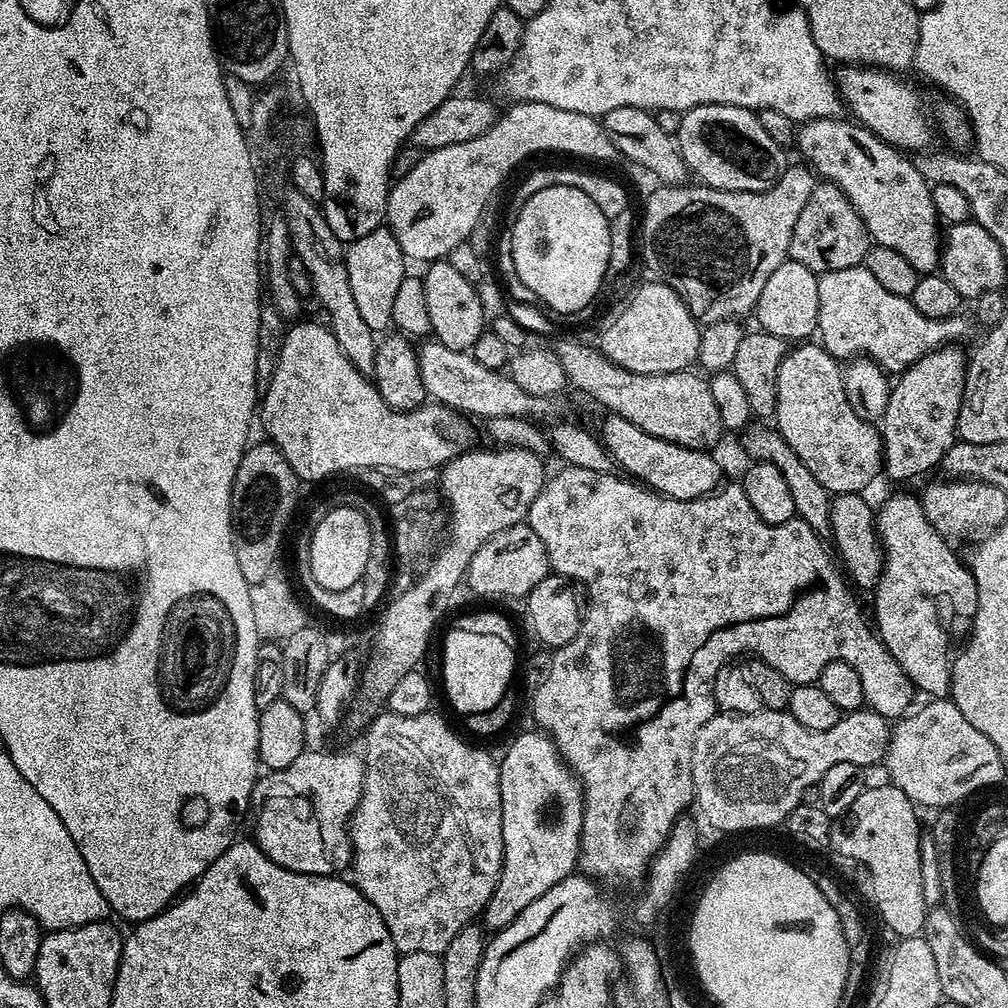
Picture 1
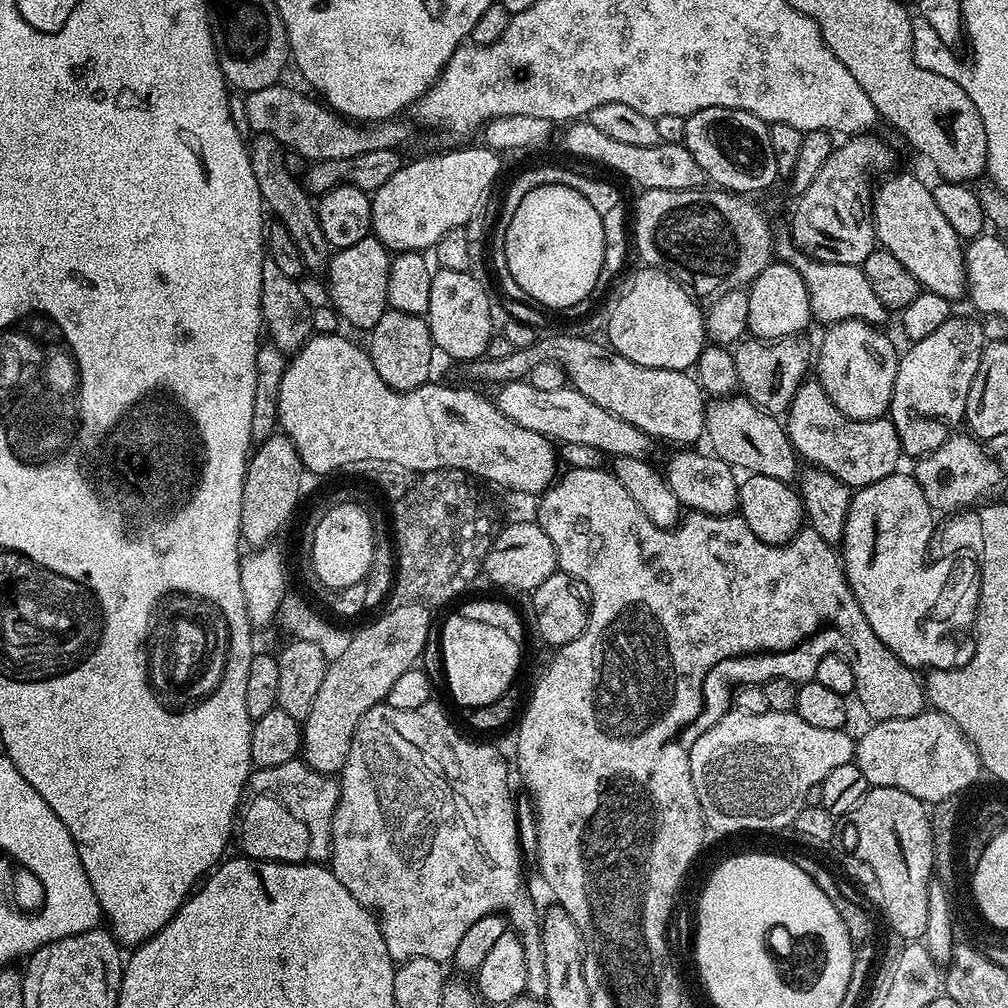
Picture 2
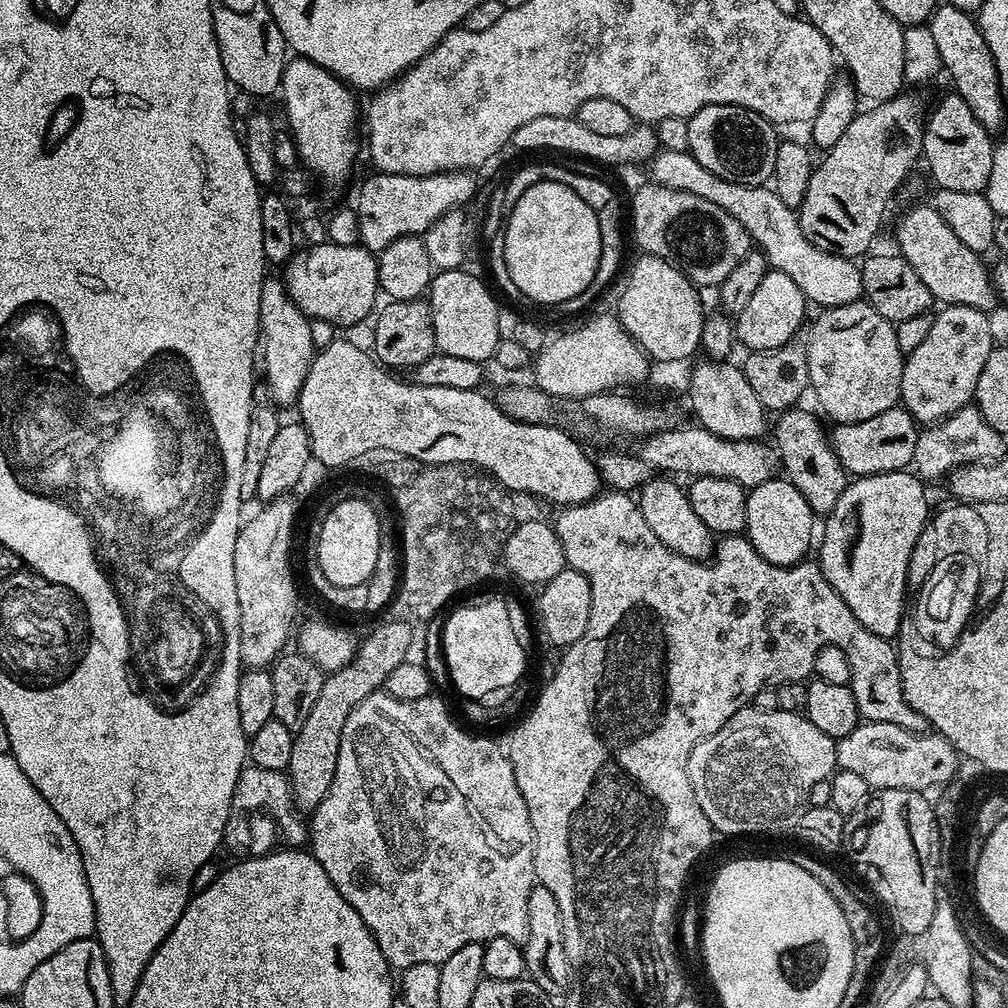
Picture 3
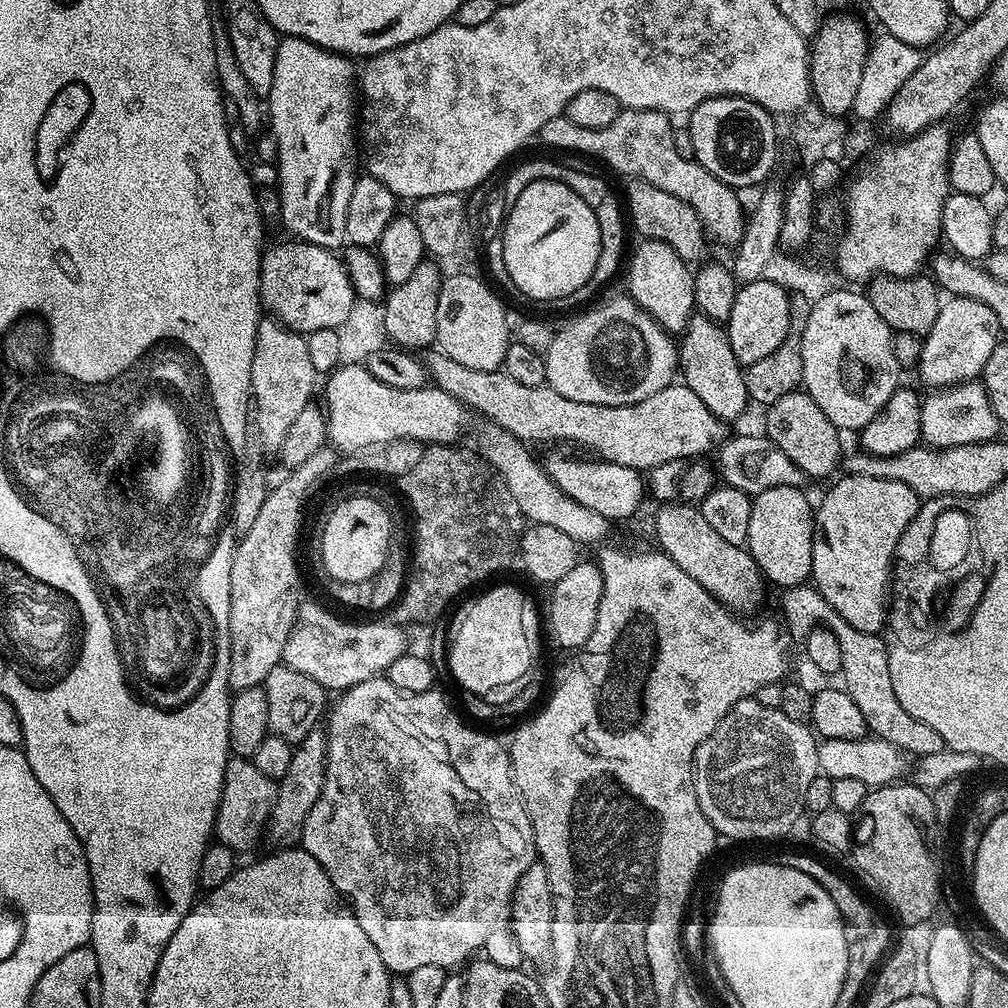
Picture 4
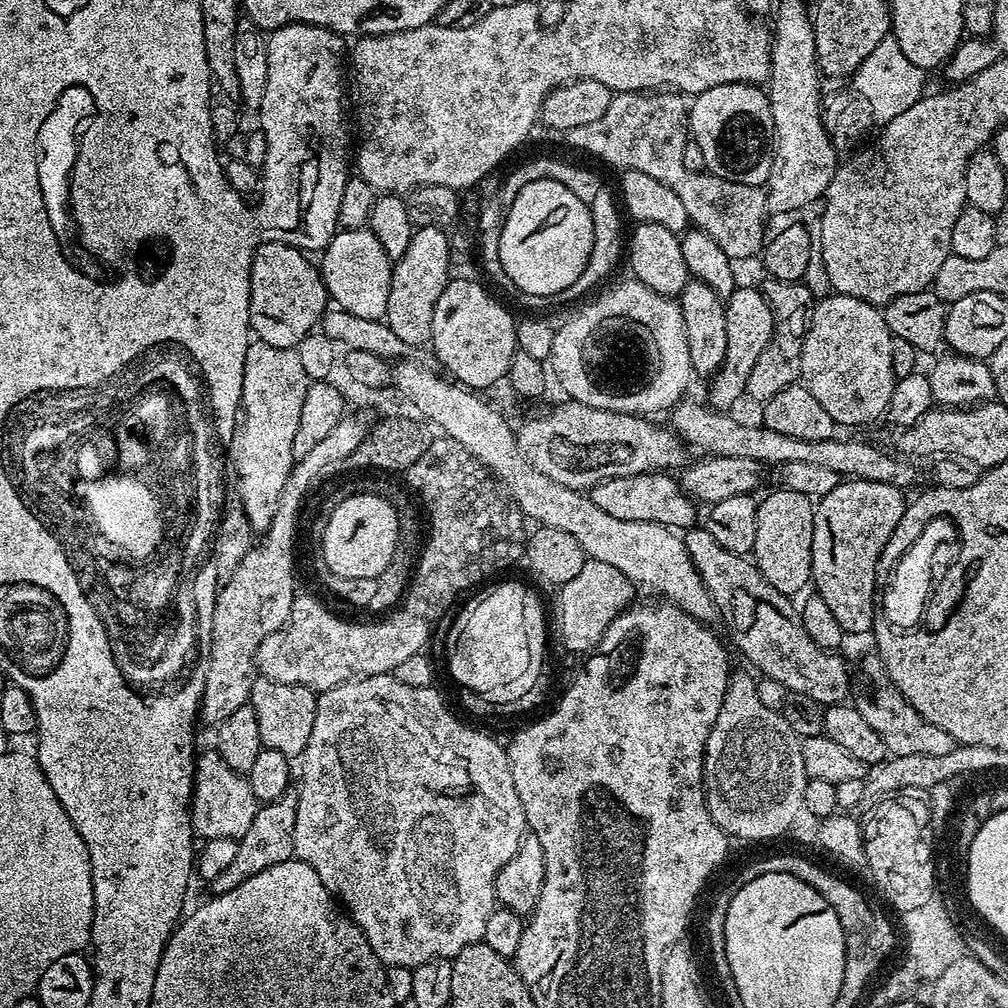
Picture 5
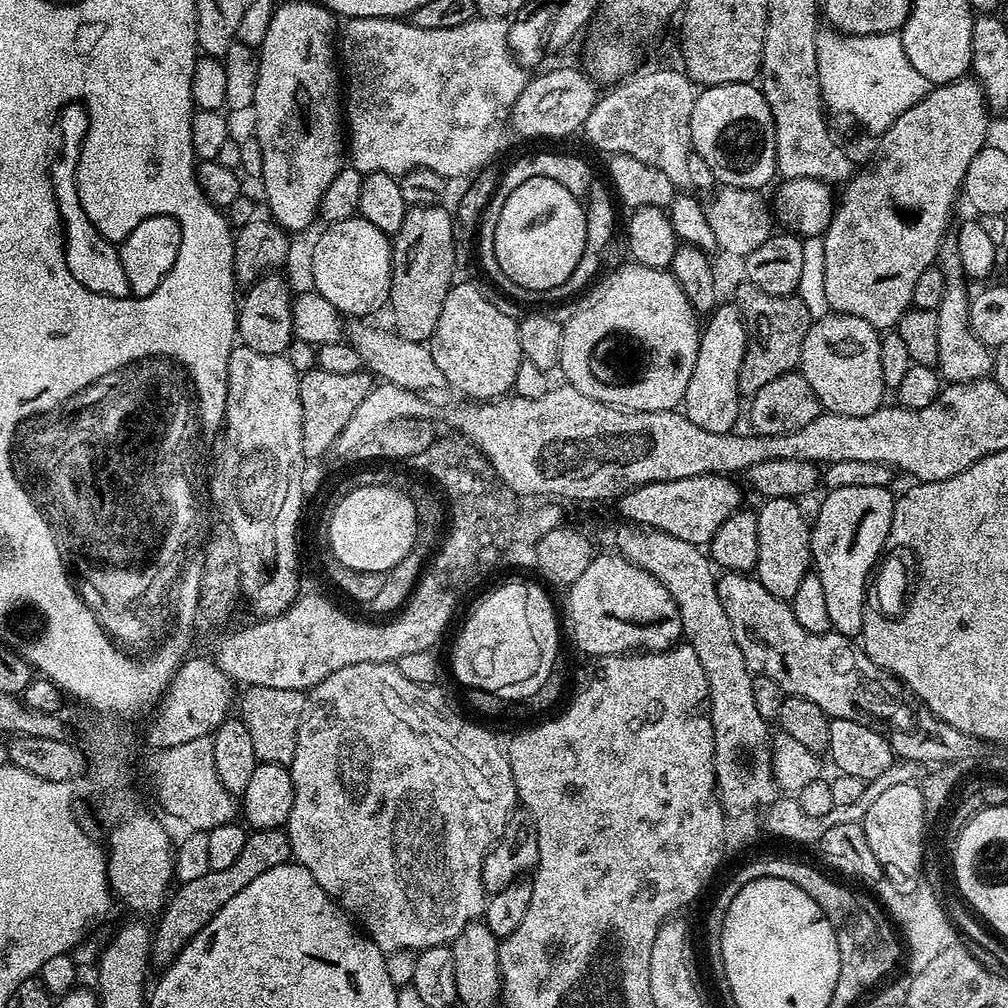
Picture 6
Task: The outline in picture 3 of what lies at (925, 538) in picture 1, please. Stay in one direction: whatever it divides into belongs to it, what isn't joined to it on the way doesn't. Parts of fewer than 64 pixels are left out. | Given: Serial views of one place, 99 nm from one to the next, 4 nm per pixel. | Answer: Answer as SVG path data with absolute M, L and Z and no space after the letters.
M908 470L857 476L842 490L838 506L829 512L824 537L819 537L818 563L826 582L850 606L854 618L883 640L892 640L904 620L908 567L920 535L930 524L925 481Z

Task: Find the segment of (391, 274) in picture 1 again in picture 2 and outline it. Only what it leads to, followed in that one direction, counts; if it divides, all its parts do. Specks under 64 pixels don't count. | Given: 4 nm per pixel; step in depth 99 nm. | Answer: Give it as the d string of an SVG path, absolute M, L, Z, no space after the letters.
M375 235L362 238L362 242L354 242L354 246L339 249L329 259L326 275L328 275L328 296L330 304L341 317L349 320L356 328L370 330L382 318L388 307L388 266L389 249Z

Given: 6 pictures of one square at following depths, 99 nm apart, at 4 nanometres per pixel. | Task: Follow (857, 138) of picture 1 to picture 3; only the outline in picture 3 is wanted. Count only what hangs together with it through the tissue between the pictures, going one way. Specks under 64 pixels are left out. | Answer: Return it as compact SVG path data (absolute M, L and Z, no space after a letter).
M924 202L917 208L910 209L897 222L896 244L900 247L897 248L899 255L903 256L906 262L910 262L910 266L914 266L914 274L918 274L918 278L922 278L922 282L926 282L926 290L930 290L933 301L944 306L950 304L970 306L987 313L992 312L997 307L996 285L992 283L989 265L986 266L980 261L983 260L981 253L970 250L970 246L964 245L954 235L954 230L950 230L950 226L946 226L946 222L942 222L938 210L934 210L931 203Z

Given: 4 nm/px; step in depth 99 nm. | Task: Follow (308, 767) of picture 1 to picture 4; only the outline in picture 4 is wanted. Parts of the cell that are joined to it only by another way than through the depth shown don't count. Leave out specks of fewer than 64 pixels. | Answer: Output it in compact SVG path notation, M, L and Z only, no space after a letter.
M233 755L228 759L224 775L224 790L220 798L220 809L216 811L215 839L237 854L250 851L255 846L256 839L262 836L262 833L267 829L268 815L276 797L276 786L277 781L266 778L266 774L262 774L262 770L258 770L258 766L254 766L251 759L238 755Z

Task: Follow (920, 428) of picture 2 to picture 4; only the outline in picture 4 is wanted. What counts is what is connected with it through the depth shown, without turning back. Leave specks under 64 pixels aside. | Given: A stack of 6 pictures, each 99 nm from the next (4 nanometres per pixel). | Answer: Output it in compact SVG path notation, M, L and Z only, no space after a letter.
M953 296L945 299L938 310L938 318L934 326L922 337L922 354L918 365L920 380L925 384L925 389L948 388L951 384L964 384L968 380L977 379L983 373L986 361L990 354L994 354L994 346L1002 339L1000 323L994 316L994 310L986 306L986 302L976 302L974 298Z

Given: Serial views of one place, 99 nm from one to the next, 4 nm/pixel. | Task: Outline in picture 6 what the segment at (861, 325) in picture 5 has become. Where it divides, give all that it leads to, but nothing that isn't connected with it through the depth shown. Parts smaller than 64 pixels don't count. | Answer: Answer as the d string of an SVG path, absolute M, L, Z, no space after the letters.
M829 314L809 328L798 368L817 401L827 411L843 416L865 416L881 407L883 400L880 399L886 395L881 339L881 333L872 328L870 322L853 316Z

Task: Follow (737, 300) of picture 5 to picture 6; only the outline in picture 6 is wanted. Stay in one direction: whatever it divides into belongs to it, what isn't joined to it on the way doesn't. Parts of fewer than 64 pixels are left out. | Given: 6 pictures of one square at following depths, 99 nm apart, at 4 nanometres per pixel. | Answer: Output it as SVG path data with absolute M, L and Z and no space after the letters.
M732 302L723 304L712 309L707 317L708 325L704 324L700 332L697 358L682 401L683 415L694 422L694 426L719 436L731 433L740 416L740 367L750 339L739 308Z

